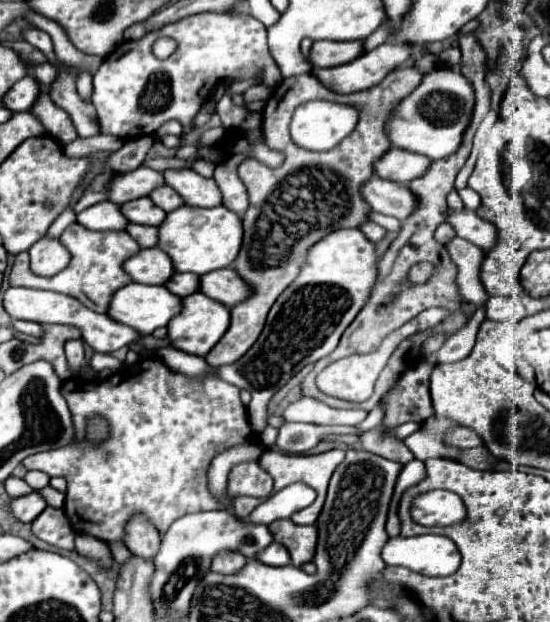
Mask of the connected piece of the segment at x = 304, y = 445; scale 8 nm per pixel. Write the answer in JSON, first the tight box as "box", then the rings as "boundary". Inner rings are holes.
{"box":[277,422,363,454],"boundary":[[[285,422],[279,428],[279,438],[277,438],[277,448],[287,452],[287,454],[303,454],[311,450],[323,434],[337,432],[337,434],[357,434],[361,436],[363,432],[357,428],[349,426],[313,426],[313,424],[293,424]]]}

